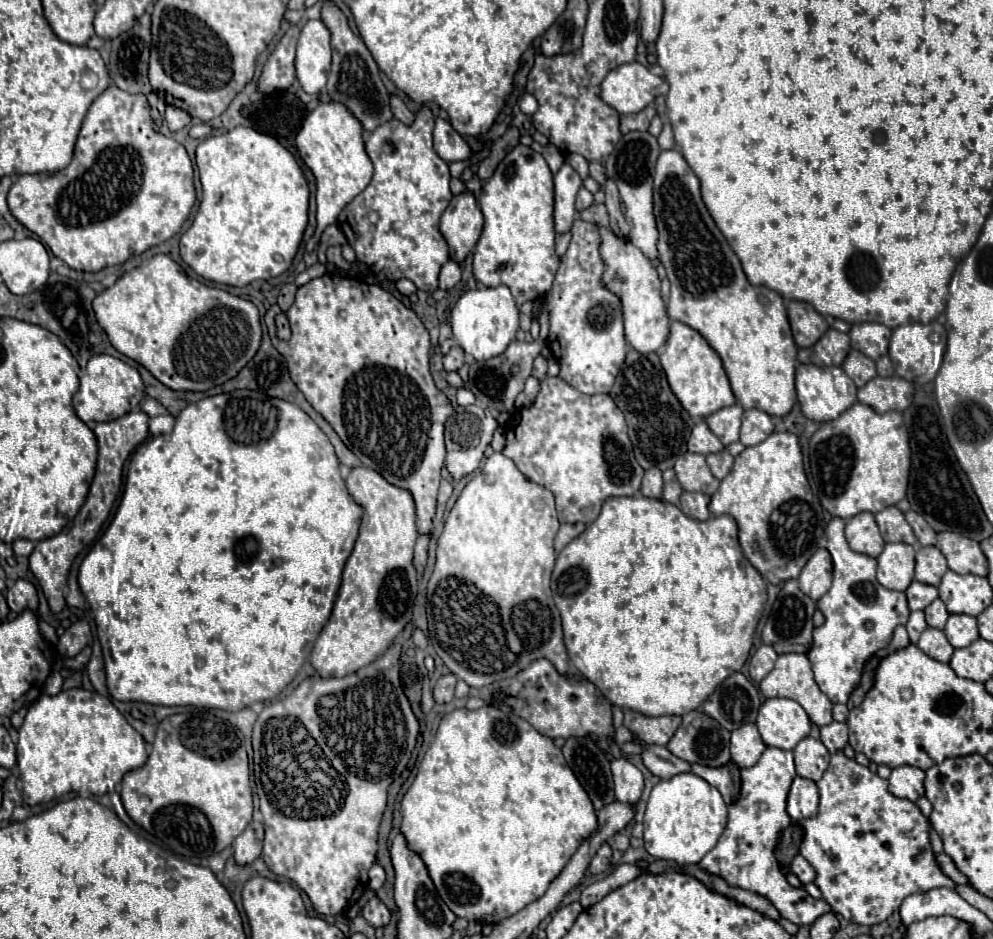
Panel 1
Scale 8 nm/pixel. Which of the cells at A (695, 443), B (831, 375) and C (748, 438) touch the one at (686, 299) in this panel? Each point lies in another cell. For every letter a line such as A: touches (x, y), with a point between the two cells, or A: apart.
A: apart
B: touches (794, 383)
C: touches (763, 411)

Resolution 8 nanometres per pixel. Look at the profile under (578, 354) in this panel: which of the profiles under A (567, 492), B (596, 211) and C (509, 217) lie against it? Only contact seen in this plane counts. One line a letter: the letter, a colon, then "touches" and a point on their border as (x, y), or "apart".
A: touches (580, 391)
B: touches (587, 221)
C: touches (553, 278)

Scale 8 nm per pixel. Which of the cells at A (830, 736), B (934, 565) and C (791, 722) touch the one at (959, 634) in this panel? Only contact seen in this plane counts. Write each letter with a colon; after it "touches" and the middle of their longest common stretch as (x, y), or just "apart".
A: apart
B: apart
C: apart

